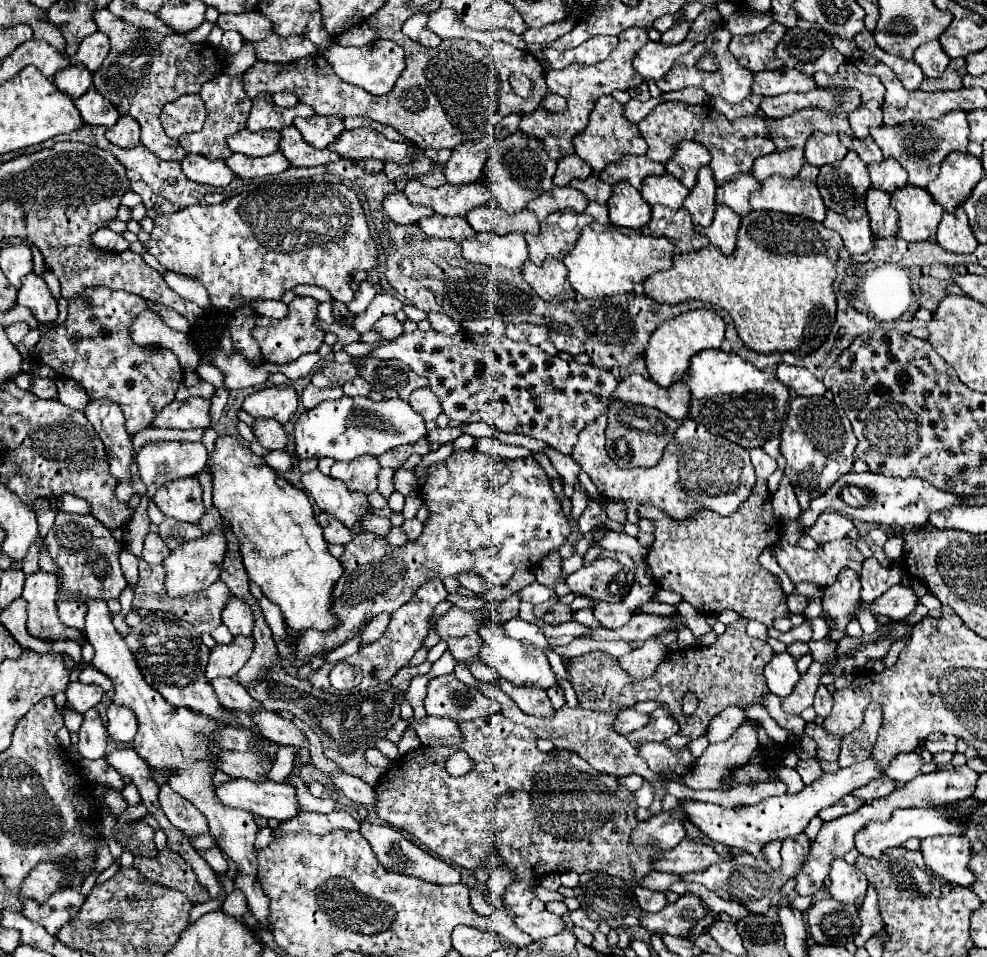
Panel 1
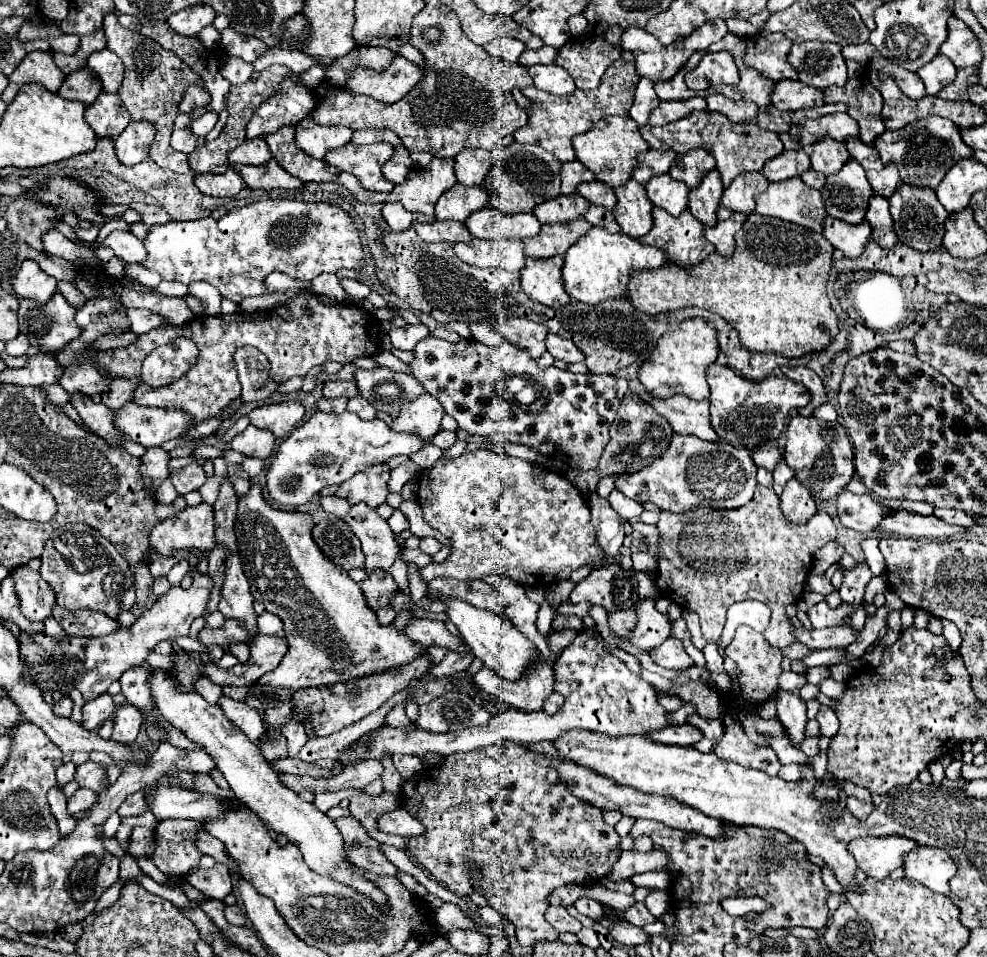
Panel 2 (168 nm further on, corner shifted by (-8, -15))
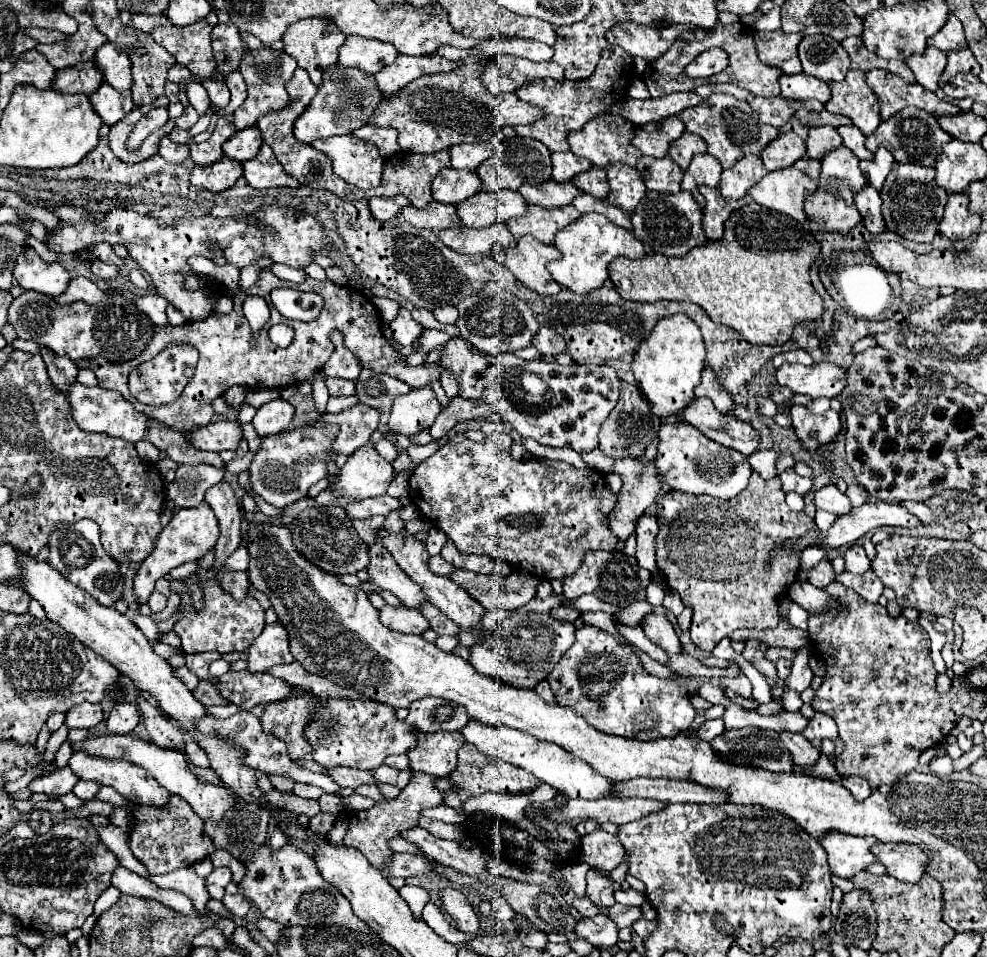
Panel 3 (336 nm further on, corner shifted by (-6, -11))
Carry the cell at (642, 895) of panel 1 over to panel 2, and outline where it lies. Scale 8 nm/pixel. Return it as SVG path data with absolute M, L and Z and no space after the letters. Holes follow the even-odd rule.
M635 903L633 907L625 909L625 911L623 911L623 917L625 917L629 923L637 925L637 927L643 927L643 925L655 921L655 917L647 911L647 907L645 907L643 903Z

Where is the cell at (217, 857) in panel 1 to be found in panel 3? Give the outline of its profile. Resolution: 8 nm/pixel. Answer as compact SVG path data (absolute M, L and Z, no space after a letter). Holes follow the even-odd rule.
M215 867L211 871L211 875L205 877L205 885L207 885L207 891L213 899L221 901L223 893L225 893L225 887L231 883L231 871L227 867Z

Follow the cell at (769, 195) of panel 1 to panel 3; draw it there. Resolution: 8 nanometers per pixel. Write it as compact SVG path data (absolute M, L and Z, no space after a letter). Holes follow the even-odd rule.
M785 167L767 173L753 189L749 189L749 195L755 203L805 223L807 215L803 205L807 195L813 195L813 191L817 191L817 181L809 179L795 167Z

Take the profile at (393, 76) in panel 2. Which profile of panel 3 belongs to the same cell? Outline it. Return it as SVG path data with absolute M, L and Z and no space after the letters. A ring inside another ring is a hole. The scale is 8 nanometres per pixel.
M399 53L397 59L389 67L381 69L375 75L375 81L377 81L379 91L383 91L383 97L389 97L421 75L445 73L445 71L451 71L453 67L457 67L457 65L459 65L457 61L447 61L443 57L429 57L429 55L407 57L407 55Z

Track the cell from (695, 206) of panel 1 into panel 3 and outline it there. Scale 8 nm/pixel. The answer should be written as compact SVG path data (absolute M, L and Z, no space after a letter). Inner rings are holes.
M703 153L703 155L695 155L689 169L685 171L685 177L681 181L681 189L683 191L689 191L693 195L693 199L705 207L705 201L701 199L701 193L699 193L699 187L701 185L707 185L707 187L713 187L717 189L719 187L719 179L721 179L721 165L717 165L717 159L713 159L711 155Z

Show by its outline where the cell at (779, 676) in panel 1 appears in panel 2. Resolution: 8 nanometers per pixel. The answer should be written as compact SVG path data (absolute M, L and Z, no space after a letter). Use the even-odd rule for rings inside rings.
M779 691L777 719L783 725L785 737L791 741L791 745L799 747L801 741L805 739L805 723L807 723L807 709L801 697L795 697L787 691Z

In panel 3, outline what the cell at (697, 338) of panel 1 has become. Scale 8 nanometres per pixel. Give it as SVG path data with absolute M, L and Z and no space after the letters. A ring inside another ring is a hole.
M683 313L669 315L661 319L651 335L641 343L635 351L635 359L631 363L635 381L641 387L641 393L651 405L651 411L665 419L679 409L687 407L693 399L693 391L701 381L701 371L705 367L705 343L701 339L701 331L693 319Z

